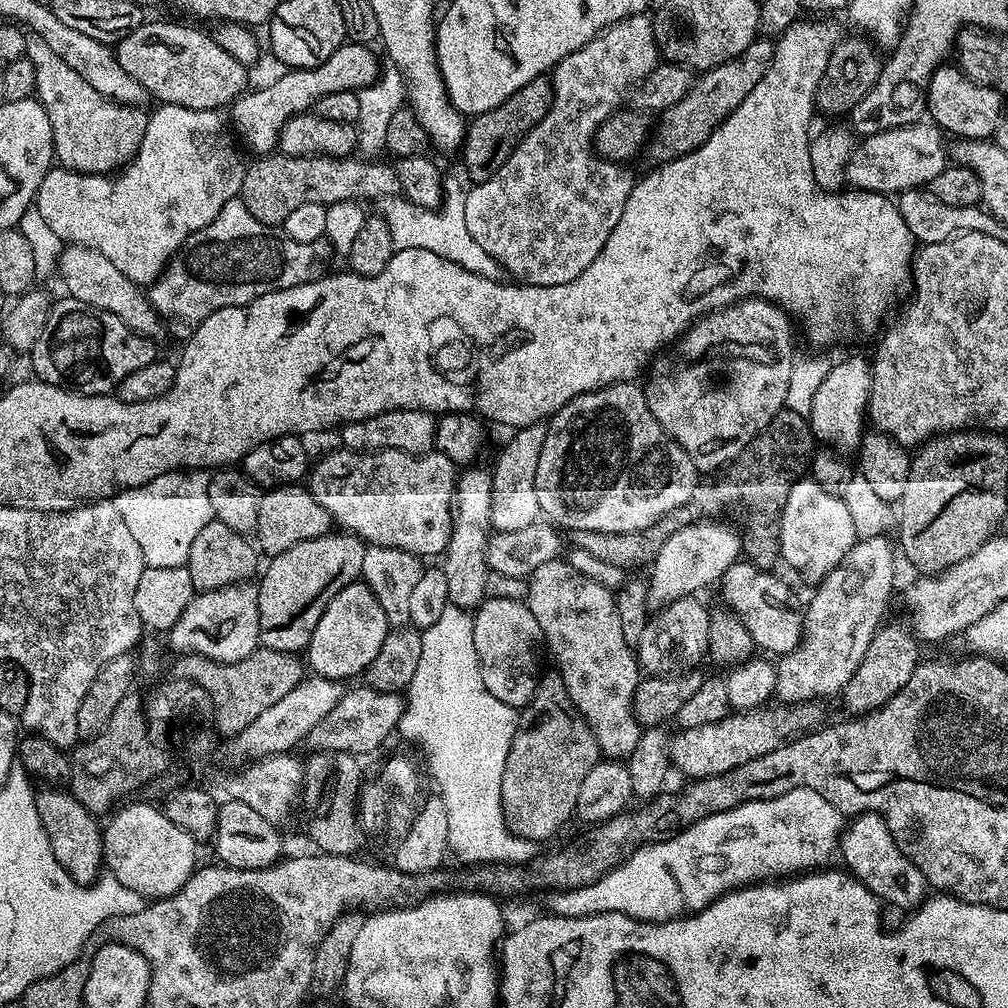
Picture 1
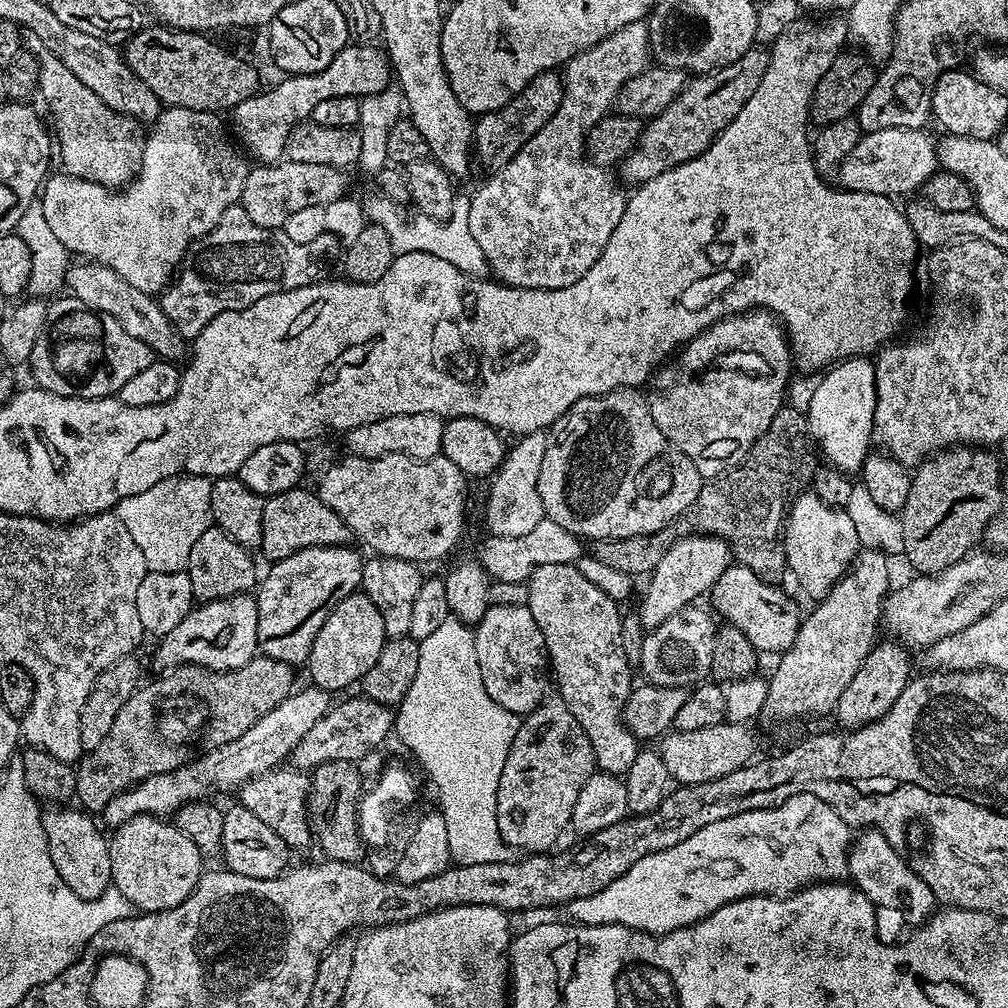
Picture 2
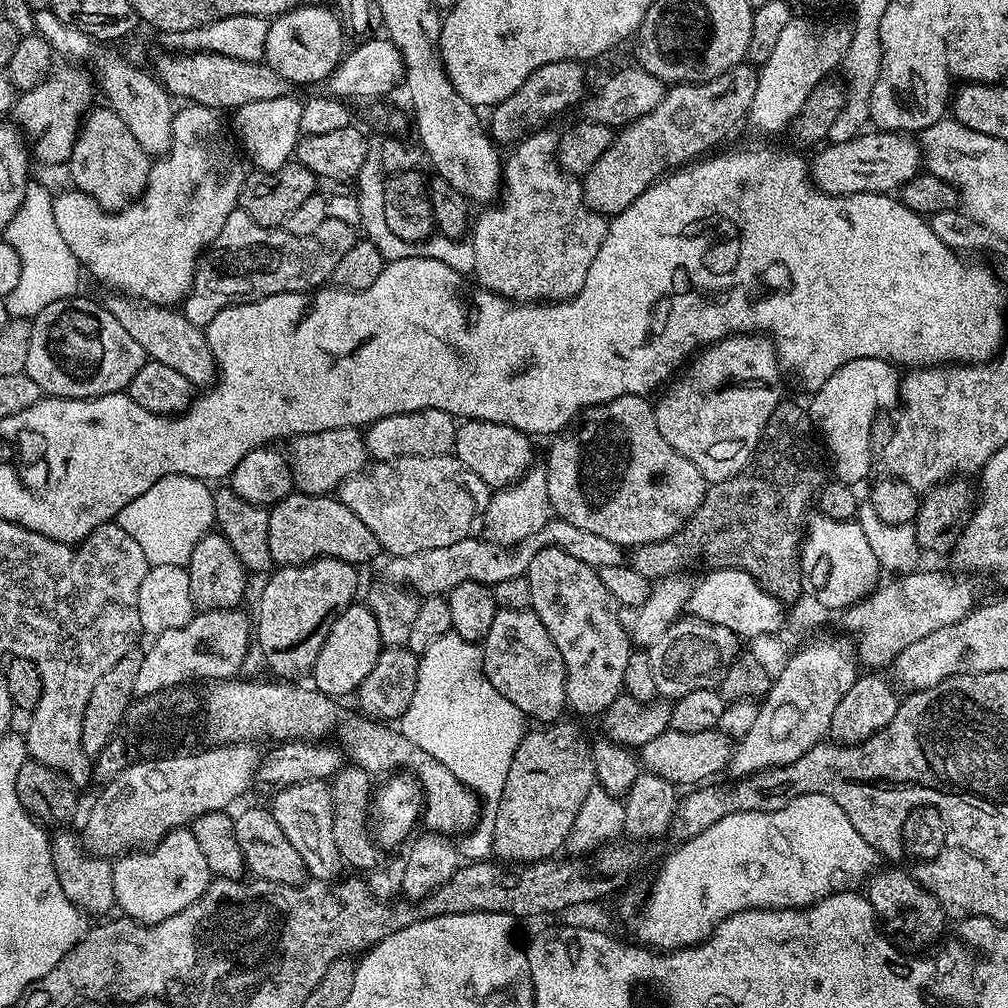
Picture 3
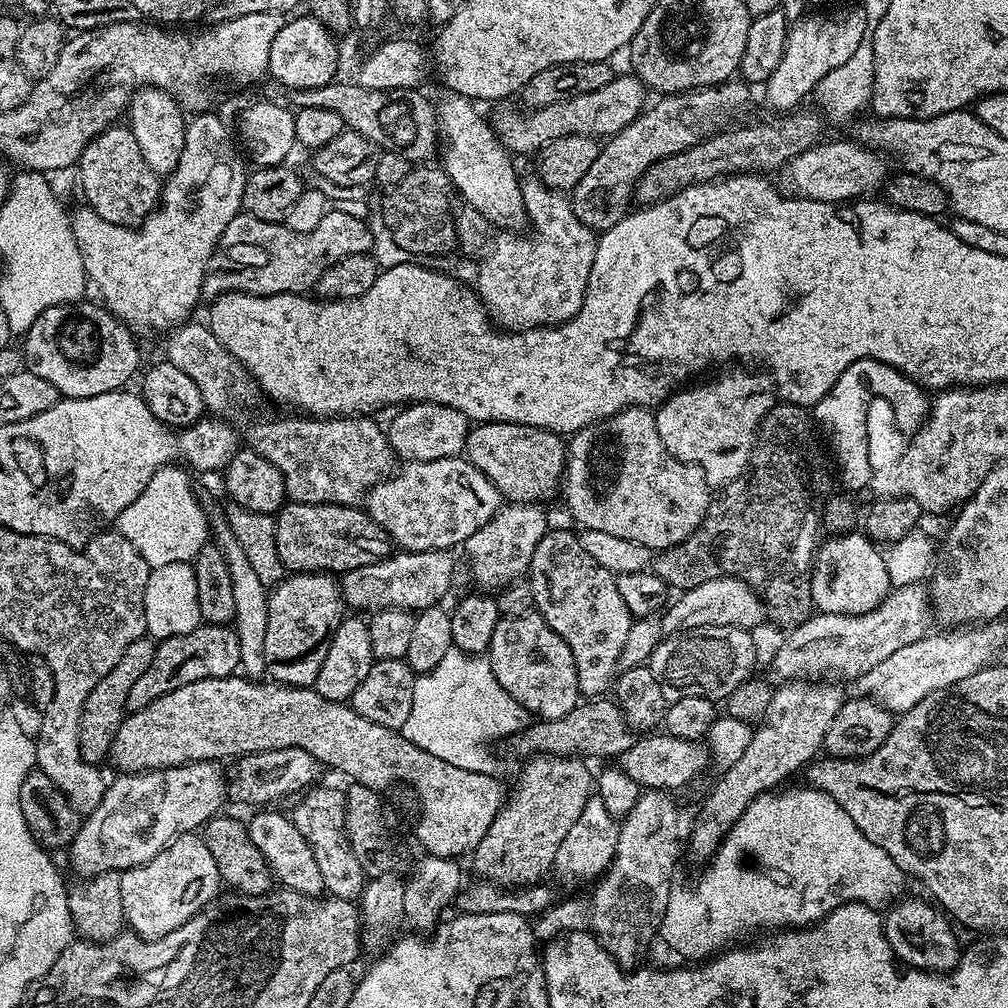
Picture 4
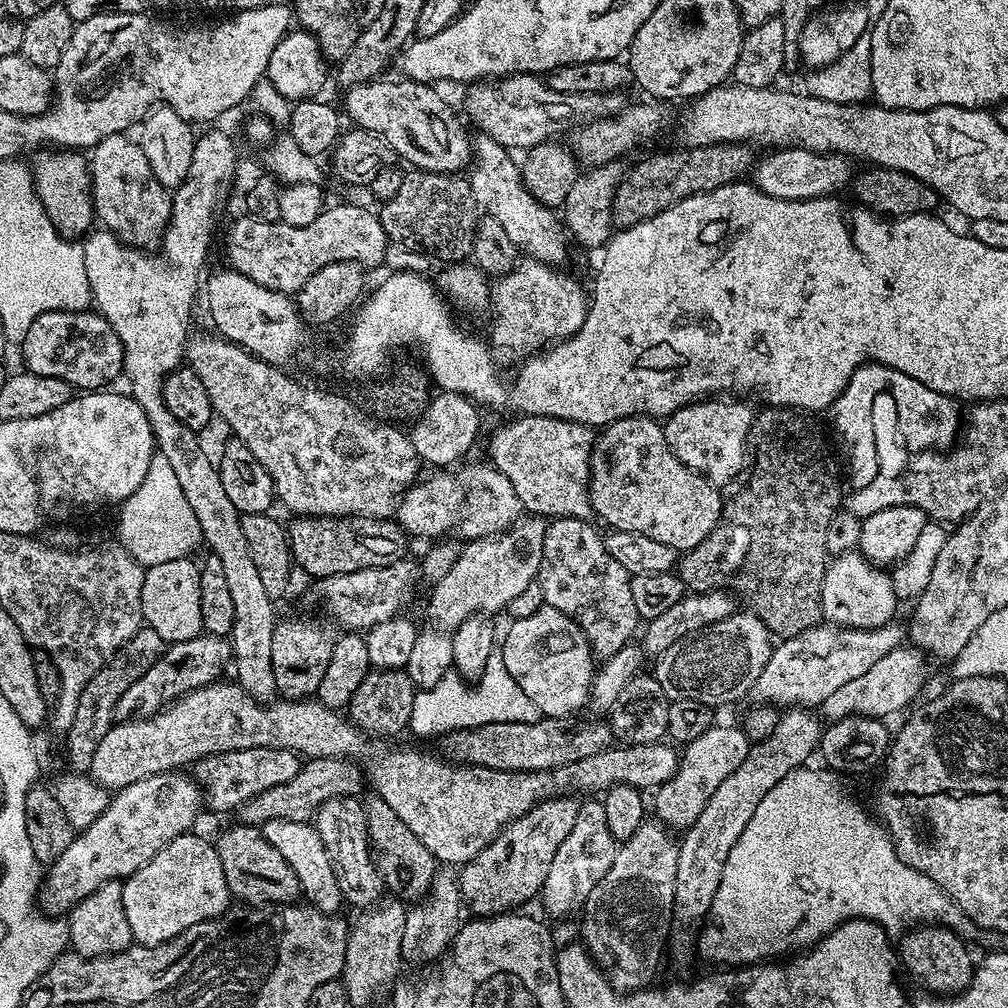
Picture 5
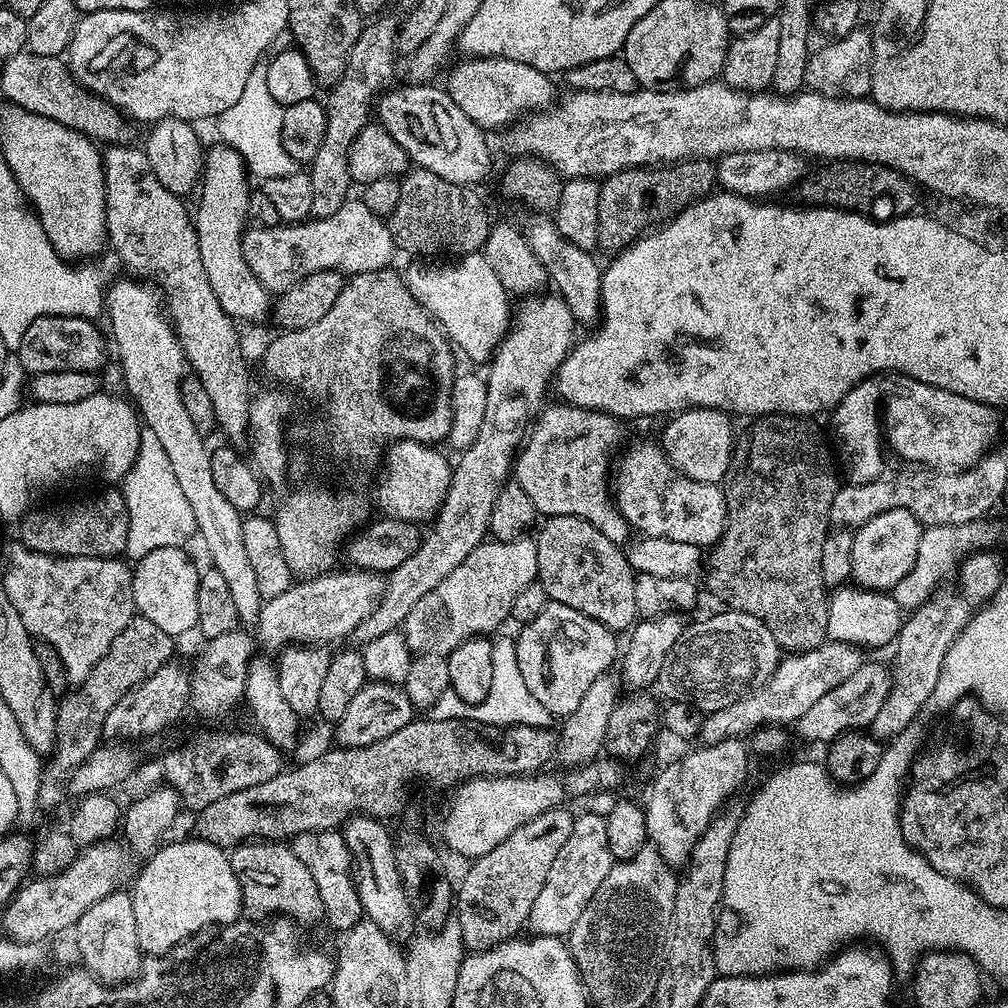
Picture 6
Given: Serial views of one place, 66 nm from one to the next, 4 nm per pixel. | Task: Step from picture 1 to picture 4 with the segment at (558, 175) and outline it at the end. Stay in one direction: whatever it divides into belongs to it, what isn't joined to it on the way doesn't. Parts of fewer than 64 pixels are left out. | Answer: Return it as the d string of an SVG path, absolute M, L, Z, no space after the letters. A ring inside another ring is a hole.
M531 178L532 180L525 179L523 181L521 192L524 199L524 210L526 213L527 223L532 224L532 233L529 236L520 236L524 234L517 234L512 230L500 230L491 237L490 243L487 245L486 251L483 253L482 261L480 264L480 273L476 276L476 284L474 283L474 291L480 297L481 304L484 305L489 317L501 329L511 330L512 332L523 332L526 328L546 328L555 326L557 324L564 324L570 318L574 318L579 312L580 307L584 301L586 294L586 286L590 278L590 266L594 262L594 254L596 253L596 241L598 239L597 233L593 232L591 228L587 228L583 222L578 218L578 214L574 214L572 209L571 199L565 193L556 192L552 188L546 187L539 178Z

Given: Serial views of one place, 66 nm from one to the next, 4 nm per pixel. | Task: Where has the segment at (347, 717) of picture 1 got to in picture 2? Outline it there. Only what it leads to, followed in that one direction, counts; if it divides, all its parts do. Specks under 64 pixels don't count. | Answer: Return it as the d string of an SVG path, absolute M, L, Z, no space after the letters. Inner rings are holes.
M358 696L333 705L322 719L303 736L290 755L291 767L303 772L312 772L319 765L330 761L353 761L370 753L390 736L394 728L394 714L389 705L365 696Z

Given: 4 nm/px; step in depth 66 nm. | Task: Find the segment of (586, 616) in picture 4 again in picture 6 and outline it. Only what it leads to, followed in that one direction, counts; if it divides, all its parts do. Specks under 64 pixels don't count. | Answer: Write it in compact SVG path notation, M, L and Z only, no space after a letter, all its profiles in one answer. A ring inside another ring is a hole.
M547 517L539 525L540 533L535 533L536 549L538 550L538 570L536 575L538 583L543 586L549 601L562 603L573 607L590 618L611 628L616 634L631 629L637 623L638 613L634 602L634 586L636 585L637 573L632 571L625 549L615 544L595 529L589 521L580 517Z

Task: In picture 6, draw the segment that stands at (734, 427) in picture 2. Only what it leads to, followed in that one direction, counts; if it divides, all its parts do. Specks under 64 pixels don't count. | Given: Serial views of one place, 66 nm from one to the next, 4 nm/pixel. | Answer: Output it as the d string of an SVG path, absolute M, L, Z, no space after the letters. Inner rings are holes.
M686 408L669 420L672 421L665 426L664 433L658 436L658 443L668 461L686 478L694 478L694 482L720 484L734 464L732 443L735 440L737 443L738 436L732 433L733 417L716 408Z

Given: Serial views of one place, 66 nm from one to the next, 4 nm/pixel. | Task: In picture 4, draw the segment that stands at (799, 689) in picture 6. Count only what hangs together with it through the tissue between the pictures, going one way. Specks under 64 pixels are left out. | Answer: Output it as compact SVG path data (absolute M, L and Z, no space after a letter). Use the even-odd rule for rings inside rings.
M923 583L893 587L888 597L866 614L847 616L816 612L787 633L788 641L772 656L772 672L780 682L836 678L832 676L854 682L862 674L874 670L878 662L902 650L902 646L918 642L929 631L928 620L930 592Z

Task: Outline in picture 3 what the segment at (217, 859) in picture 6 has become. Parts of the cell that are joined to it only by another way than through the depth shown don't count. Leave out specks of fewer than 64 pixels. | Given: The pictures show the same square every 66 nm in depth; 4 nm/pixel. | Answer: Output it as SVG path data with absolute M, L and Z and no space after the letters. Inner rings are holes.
M187 827L173 829L147 851L130 851L112 864L115 907L127 919L140 924L157 924L178 910L186 910L208 889L210 873L194 834Z

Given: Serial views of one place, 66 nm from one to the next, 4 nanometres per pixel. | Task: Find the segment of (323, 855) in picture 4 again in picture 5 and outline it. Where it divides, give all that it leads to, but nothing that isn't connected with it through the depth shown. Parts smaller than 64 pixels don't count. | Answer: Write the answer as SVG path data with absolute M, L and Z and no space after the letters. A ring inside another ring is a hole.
M337 796L327 800L316 812L314 827L333 854L336 877L345 903L363 910L381 901L384 876L375 864L368 839L368 819L365 816L363 801L359 800L360 798L356 796Z

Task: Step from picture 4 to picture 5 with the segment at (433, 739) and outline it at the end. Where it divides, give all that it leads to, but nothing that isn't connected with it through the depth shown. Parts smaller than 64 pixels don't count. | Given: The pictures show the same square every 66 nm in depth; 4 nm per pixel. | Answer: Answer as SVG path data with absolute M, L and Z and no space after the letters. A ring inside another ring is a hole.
M493 650L490 662L486 662L486 670L474 686L453 670L447 672L442 682L432 688L417 691L408 728L416 736L443 737L460 728L477 728L494 722L534 722L541 716L538 706L522 692L507 672L501 653Z

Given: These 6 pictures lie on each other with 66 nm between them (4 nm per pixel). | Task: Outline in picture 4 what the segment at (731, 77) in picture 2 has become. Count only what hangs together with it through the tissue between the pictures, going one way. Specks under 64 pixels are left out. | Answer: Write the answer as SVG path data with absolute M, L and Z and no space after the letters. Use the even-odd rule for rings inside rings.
M731 78L716 86L677 92L659 97L654 106L649 105L640 117L626 126L618 135L611 137L601 147L598 158L590 170L574 186L570 193L574 214L587 228L599 234L610 230L627 216L634 198L636 183L662 158L685 152L690 146L702 142L717 131L719 120L724 120L740 109L748 100L751 89L738 78Z

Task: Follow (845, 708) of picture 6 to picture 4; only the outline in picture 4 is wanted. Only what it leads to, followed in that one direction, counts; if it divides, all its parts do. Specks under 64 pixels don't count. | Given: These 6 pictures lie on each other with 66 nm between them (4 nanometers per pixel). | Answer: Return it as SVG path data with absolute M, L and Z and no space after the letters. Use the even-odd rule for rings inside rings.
M984 622L979 626L960 626L955 630L940 630L937 636L926 634L910 646L902 646L895 654L890 654L883 662L878 662L874 670L854 681L855 695L873 700L890 713L909 712L926 694L934 694L946 686L954 686L962 678L970 678L976 672L993 663L992 655L996 652L996 635L999 623Z

